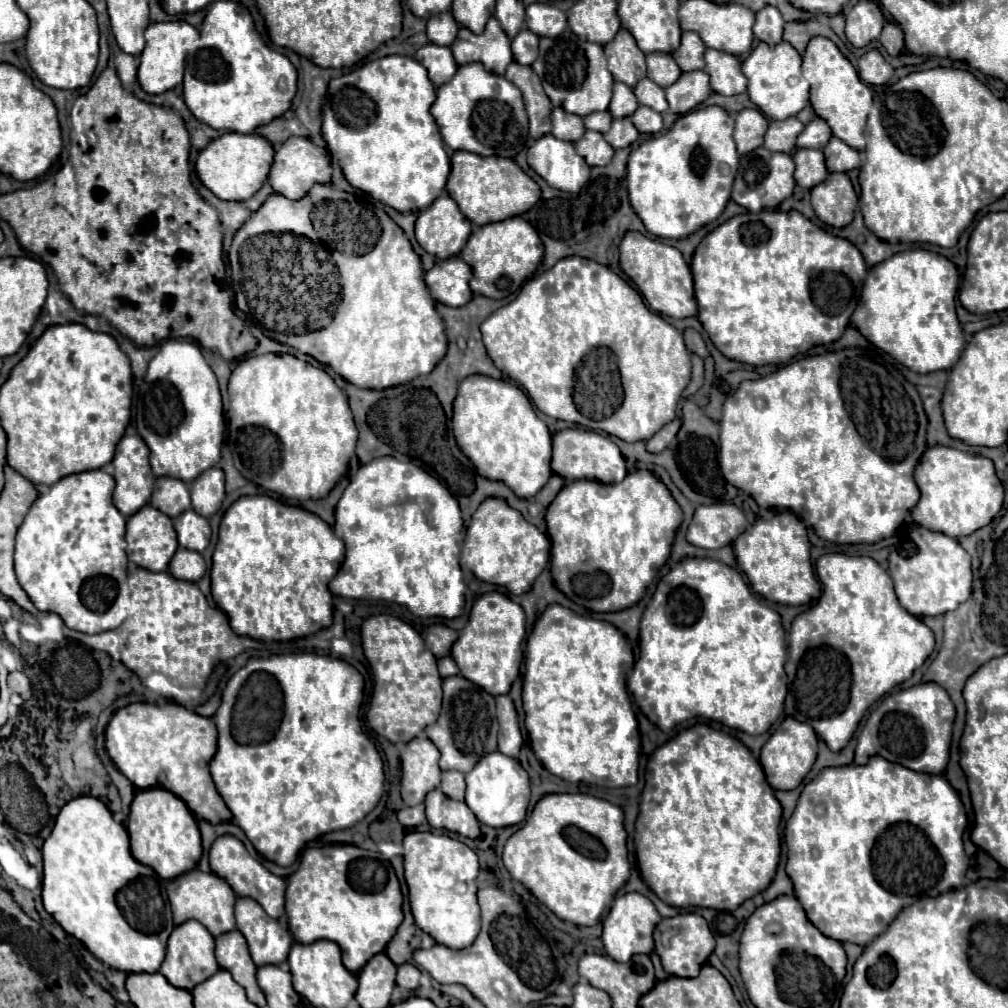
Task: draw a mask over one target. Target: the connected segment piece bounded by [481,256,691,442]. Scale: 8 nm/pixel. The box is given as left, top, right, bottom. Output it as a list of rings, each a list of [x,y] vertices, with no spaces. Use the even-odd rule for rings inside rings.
[[[579,256],[559,260],[551,270],[525,282],[519,296],[511,304],[501,306],[481,324],[481,334],[487,356],[493,360],[493,364],[509,378],[519,382],[543,414],[581,424],[589,430],[603,430],[625,442],[649,440],[659,428],[669,424],[675,418],[681,392],[691,380],[691,358],[683,344],[683,334],[665,322],[659,314],[651,312],[643,298],[621,276],[603,264]],[[593,346],[607,346],[617,354],[625,390],[621,408],[609,420],[601,422],[585,418],[571,402],[575,366]]]

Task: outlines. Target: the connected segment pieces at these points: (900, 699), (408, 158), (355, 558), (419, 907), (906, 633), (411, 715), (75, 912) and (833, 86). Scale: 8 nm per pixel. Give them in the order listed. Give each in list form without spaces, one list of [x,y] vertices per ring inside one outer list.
[[[935,682],[891,692],[869,714],[865,730],[859,736],[859,746],[855,750],[855,764],[865,764],[871,756],[877,754],[889,762],[897,762],[915,772],[941,774],[945,772],[945,766],[949,762],[953,720],[955,706],[947,690]]]
[[[385,56],[329,82],[327,102],[323,106],[323,140],[327,142],[329,153],[337,156],[339,166],[353,188],[371,194],[397,212],[423,210],[443,192],[451,162],[429,112],[433,100],[435,86],[427,78],[425,68],[409,56]]]
[[[385,456],[385,458],[375,458],[373,462],[365,464],[359,468],[359,472],[355,474],[355,478],[349,482],[349,486],[345,488],[341,500],[337,502],[335,508],[335,536],[341,538],[347,546],[347,554],[345,554],[345,562],[341,566],[341,572],[331,580],[329,590],[335,596],[341,598],[355,598],[355,600],[385,600],[385,602],[397,602],[401,606],[405,606],[409,612],[413,612],[415,616],[421,618],[457,618],[463,610],[465,604],[465,582],[463,582],[463,574],[461,574],[461,566],[459,566],[459,538],[461,538],[461,528],[463,528],[463,518],[461,518],[461,510],[459,504],[455,500],[455,496],[447,490],[447,486],[443,482],[439,482],[434,476],[429,476],[422,467],[414,464],[414,461],[400,461]]]
[[[409,832],[403,846],[405,880],[415,924],[441,946],[451,950],[469,948],[481,930],[475,884],[479,874],[477,854],[459,840],[433,832]]]
[[[825,554],[817,560],[815,568],[823,584],[823,594],[815,606],[793,620],[789,632],[789,660],[785,666],[789,674],[789,694],[785,714],[809,724],[825,740],[829,750],[839,752],[855,734],[867,708],[923,666],[935,648],[935,636],[919,618],[909,616],[909,612],[901,608],[889,574],[873,558]]]
[[[389,614],[365,620],[361,626],[361,642],[375,672],[373,698],[367,710],[369,726],[393,744],[413,740],[425,726],[433,724],[441,712],[441,676],[435,656],[425,648],[417,630]]]
[[[91,796],[67,802],[53,826],[51,836],[43,844],[43,904],[45,910],[61,924],[61,928],[81,940],[87,950],[113,970],[121,972],[157,972],[163,958],[167,938],[175,924],[163,880],[137,862],[129,850],[129,834],[123,824],[115,822],[107,806]]]
[[[811,38],[803,56],[803,78],[811,84],[809,94],[815,114],[831,126],[833,136],[841,138],[855,150],[865,150],[863,132],[869,108],[873,104],[873,94],[869,86],[861,82],[853,64],[839,52],[839,48],[829,38]]]

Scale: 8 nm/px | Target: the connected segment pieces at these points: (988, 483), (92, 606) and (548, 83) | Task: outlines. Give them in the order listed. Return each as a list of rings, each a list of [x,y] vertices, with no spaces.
[[[927,448],[915,468],[915,482],[921,490],[921,498],[911,510],[911,518],[923,528],[943,532],[951,538],[969,536],[987,526],[1003,506],[1003,484],[995,474],[993,462],[955,448]]]
[[[87,470],[71,474],[49,486],[29,508],[15,542],[15,574],[21,588],[41,612],[61,616],[69,630],[83,634],[101,634],[121,624],[113,616],[115,602],[129,598],[127,588],[127,554],[125,554],[125,516],[113,506],[111,494],[115,480],[105,470]]]
[[[565,30],[557,38],[541,38],[539,58],[531,64],[539,76],[545,94],[553,106],[565,108],[571,114],[587,116],[591,112],[607,110],[613,94],[613,76],[607,70],[607,58],[601,44],[583,42],[571,30]]]

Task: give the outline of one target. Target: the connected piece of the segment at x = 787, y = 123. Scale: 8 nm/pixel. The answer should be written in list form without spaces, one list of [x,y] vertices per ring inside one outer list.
[[[787,118],[781,122],[771,120],[765,132],[765,148],[769,148],[771,152],[791,152],[801,130],[803,124],[797,118]]]

